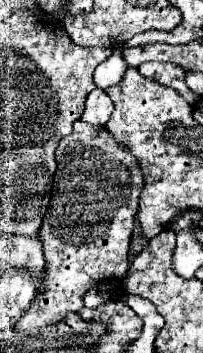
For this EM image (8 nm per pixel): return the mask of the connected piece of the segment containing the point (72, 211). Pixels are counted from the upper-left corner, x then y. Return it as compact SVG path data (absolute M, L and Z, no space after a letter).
M82 120L74 122L74 130L70 136L64 136L56 148L56 176L54 176L54 192L50 198L50 208L46 210L40 240L46 250L46 292L34 298L34 308L22 316L16 324L18 332L26 332L34 336L44 326L54 326L66 318L68 312L78 312L82 304L82 292L104 280L106 276L124 278L128 272L128 246L134 232L134 218L138 212L138 198L144 186L144 176L138 160L130 154L126 146L116 142L110 132L102 126L92 126Z

